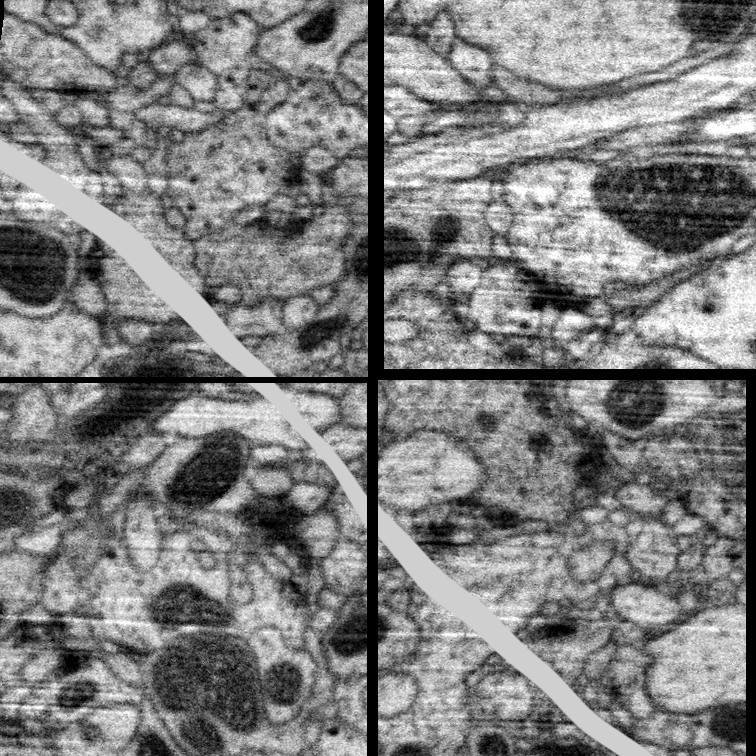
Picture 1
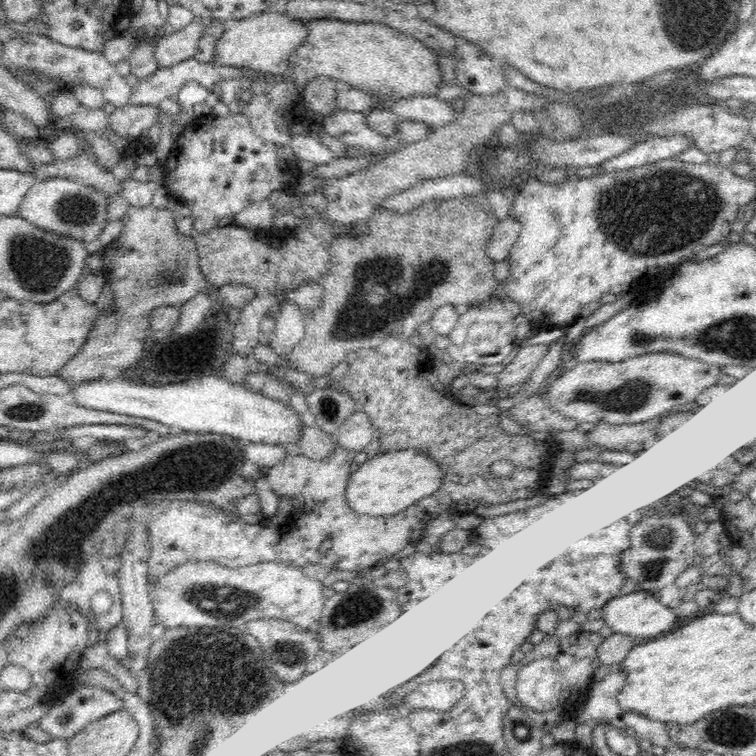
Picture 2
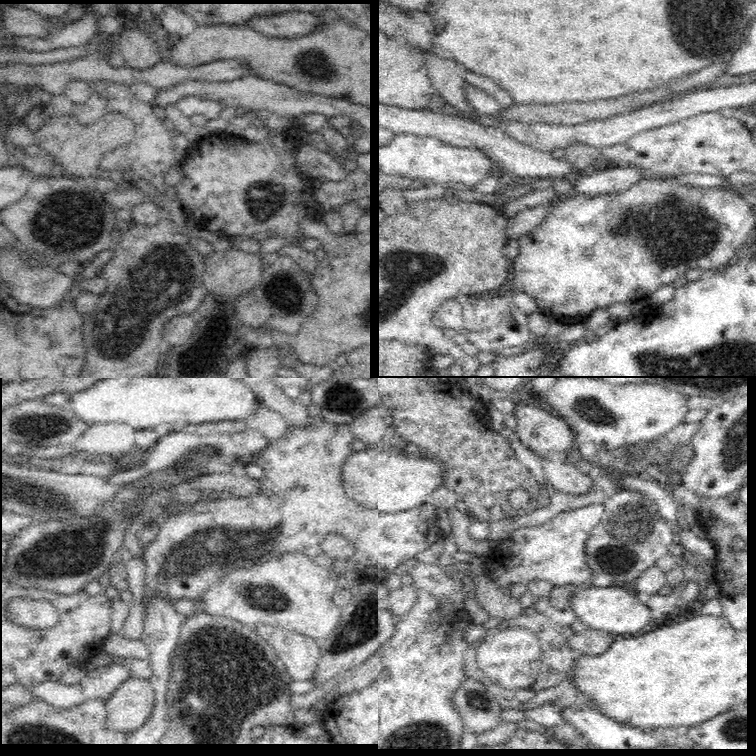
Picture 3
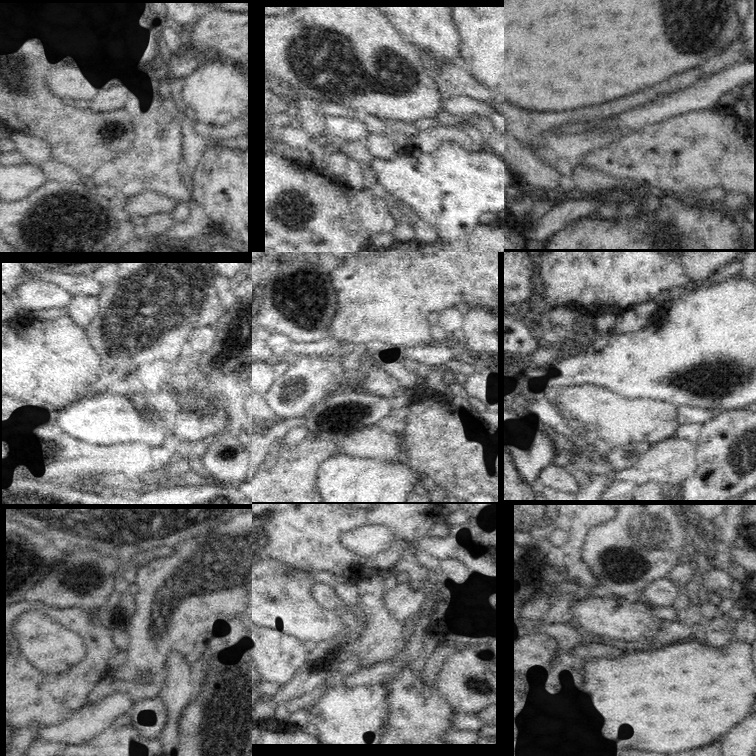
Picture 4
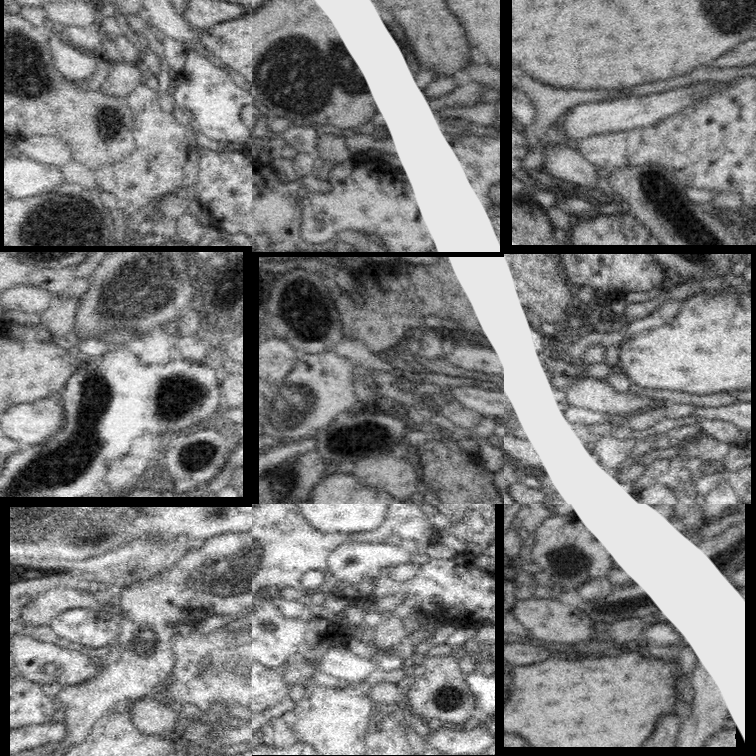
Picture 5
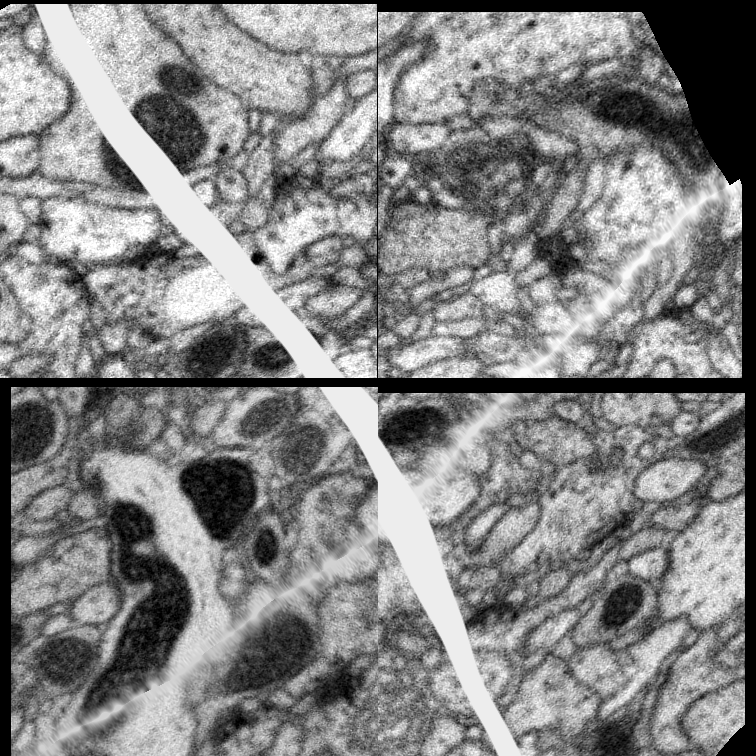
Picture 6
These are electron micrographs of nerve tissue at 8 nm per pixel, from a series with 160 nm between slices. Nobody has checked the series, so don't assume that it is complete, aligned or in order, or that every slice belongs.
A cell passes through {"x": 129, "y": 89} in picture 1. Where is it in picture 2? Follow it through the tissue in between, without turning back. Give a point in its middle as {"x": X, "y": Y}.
{"x": 165, "y": 83}

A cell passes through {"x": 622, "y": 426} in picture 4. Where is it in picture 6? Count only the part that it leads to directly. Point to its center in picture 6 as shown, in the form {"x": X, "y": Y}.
{"x": 551, "y": 317}

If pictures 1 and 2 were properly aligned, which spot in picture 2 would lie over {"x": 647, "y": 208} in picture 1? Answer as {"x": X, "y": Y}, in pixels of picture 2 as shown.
{"x": 628, "y": 212}

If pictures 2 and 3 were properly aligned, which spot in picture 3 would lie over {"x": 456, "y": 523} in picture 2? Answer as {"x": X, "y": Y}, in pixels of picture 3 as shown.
{"x": 476, "y": 532}

